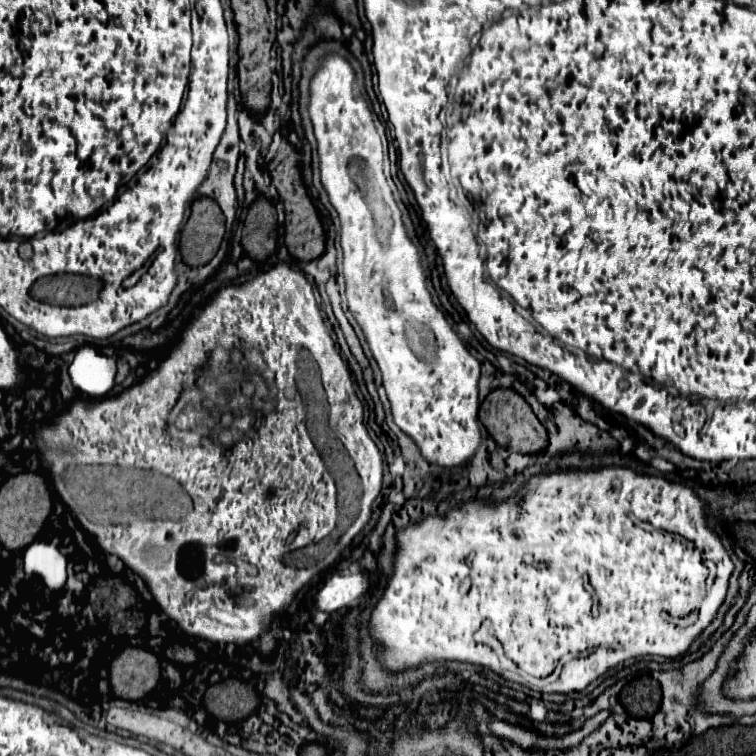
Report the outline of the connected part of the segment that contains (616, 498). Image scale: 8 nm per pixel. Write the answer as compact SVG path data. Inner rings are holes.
M602 468L598 472L558 472L546 476L534 476L526 485L528 494L517 505L522 497L520 492L515 498L509 498L498 504L489 503L485 499L476 498L467 501L456 510L450 510L446 518L430 516L424 518L418 526L406 528L398 532L398 556L396 556L396 570L390 578L384 596L376 604L372 612L370 630L372 636L384 646L382 662L390 670L406 670L410 666L418 666L424 660L460 660L472 662L480 666L488 666L494 672L502 674L512 682L526 684L532 690L540 692L580 692L584 690L596 676L604 674L608 668L624 662L626 658L658 654L666 658L674 658L688 650L690 642L712 622L718 606L724 602L728 578L734 570L734 564L726 550L722 548L720 538L706 526L706 518L702 514L702 502L694 496L694 492L682 484L672 484L668 480L660 480L654 476L638 476L628 468ZM484 632L496 636L504 648L504 656L514 662L514 666L506 666L508 660L502 664L502 658L488 646Z

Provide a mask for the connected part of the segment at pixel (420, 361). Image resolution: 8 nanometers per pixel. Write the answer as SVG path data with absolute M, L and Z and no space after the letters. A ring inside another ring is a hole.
M330 52L328 56L334 56L334 64L330 62L330 58L320 60L324 64L318 64L316 72L310 78L308 114L314 126L316 142L320 146L320 182L326 194L330 194L330 202L336 208L342 224L340 246L344 252L342 266L346 278L348 308L360 324L372 356L378 362L396 426L402 428L404 434L414 438L426 462L432 462L440 468L458 468L468 464L482 444L478 426L480 364L474 356L470 356L470 352L464 348L460 338L446 322L444 314L434 306L432 296L426 288L418 250L404 230L400 210L382 174L382 142L374 126L373 113L362 96L354 96L356 72L352 64L338 52Z

